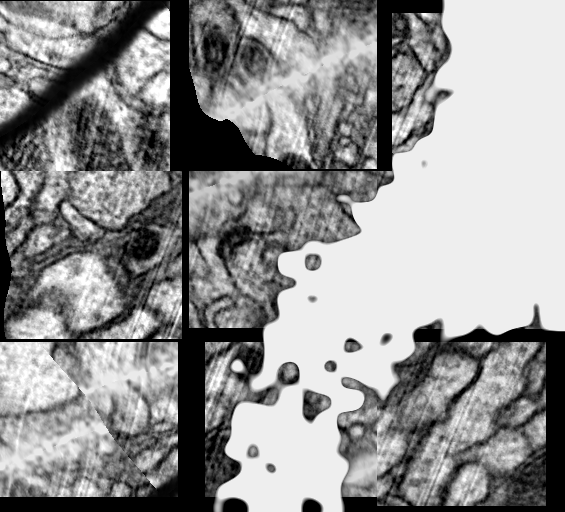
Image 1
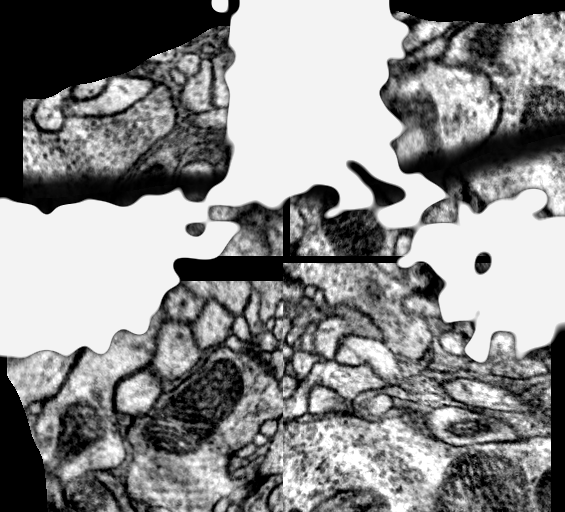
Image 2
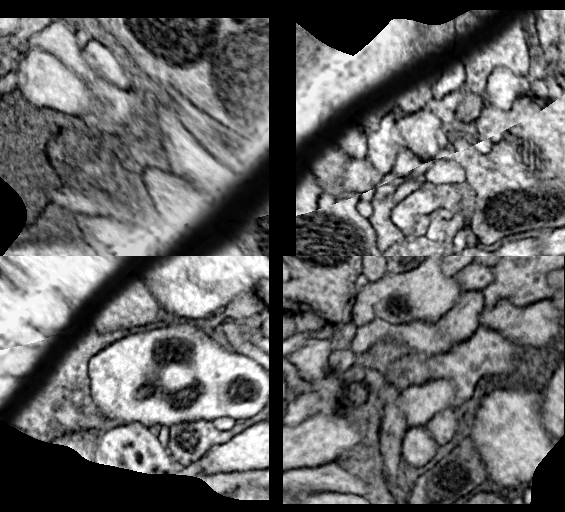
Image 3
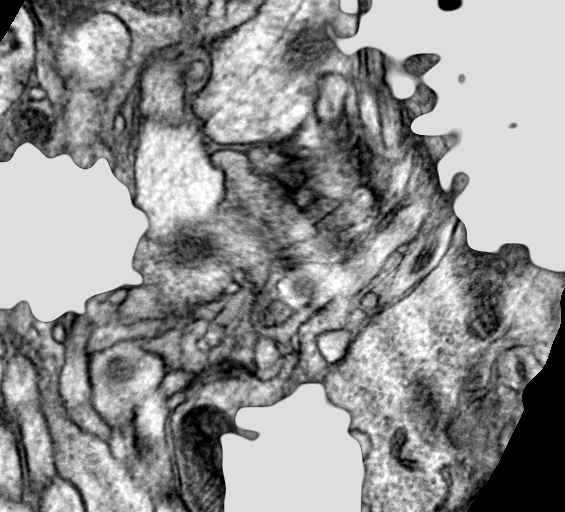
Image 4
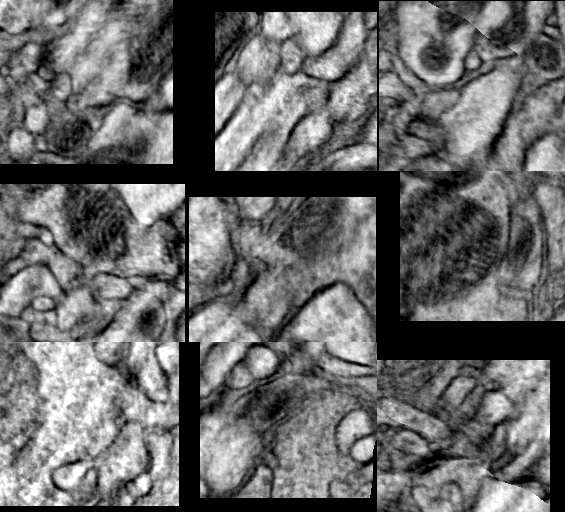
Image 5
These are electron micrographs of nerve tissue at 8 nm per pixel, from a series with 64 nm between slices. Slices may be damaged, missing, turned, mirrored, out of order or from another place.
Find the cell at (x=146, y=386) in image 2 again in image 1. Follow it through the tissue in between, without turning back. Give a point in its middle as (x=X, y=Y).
(x=467, y=489)

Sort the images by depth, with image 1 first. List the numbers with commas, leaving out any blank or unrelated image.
1, 4, 2, 5, 3

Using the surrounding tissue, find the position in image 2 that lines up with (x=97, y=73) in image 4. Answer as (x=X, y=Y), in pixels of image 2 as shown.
(x=441, y=132)

